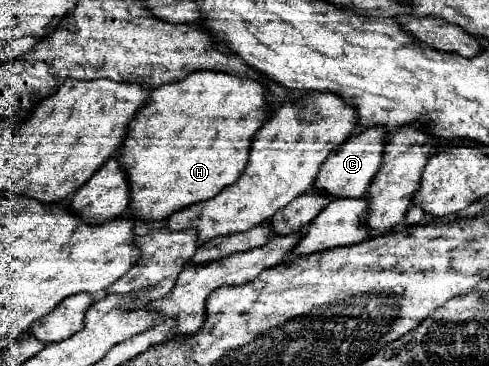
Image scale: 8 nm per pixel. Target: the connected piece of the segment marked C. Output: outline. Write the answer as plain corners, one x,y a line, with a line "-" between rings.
372,126
356,136
350,136
344,144
340,144
338,148
334,148
334,152
330,152
330,156
326,158
326,162
318,172
318,180
314,182
314,188
330,196
364,196
374,176
382,168
386,134
388,134
386,128

